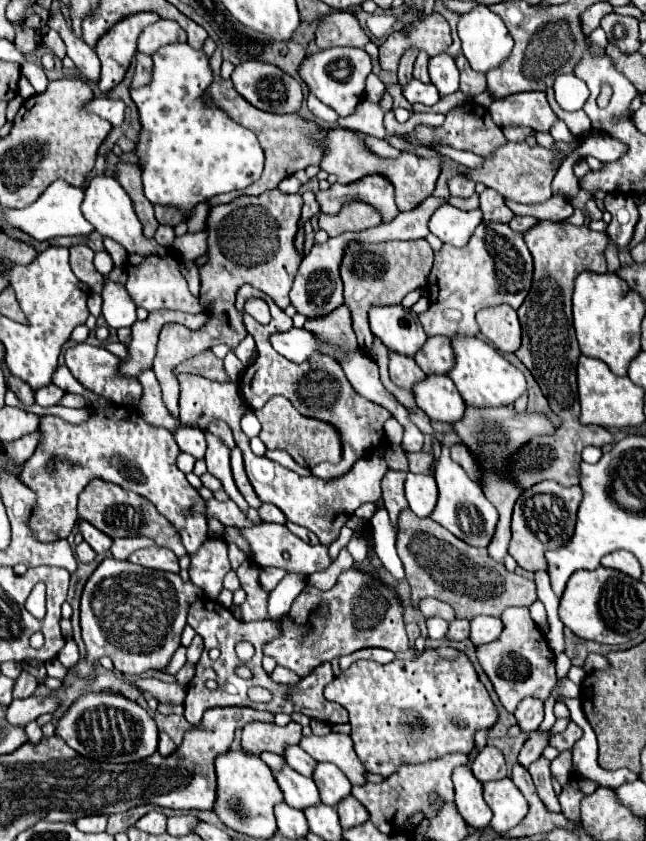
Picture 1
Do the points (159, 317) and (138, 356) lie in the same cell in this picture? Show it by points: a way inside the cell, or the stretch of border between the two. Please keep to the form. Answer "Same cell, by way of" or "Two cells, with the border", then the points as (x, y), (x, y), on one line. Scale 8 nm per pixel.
Same cell, by way of (134, 352)

